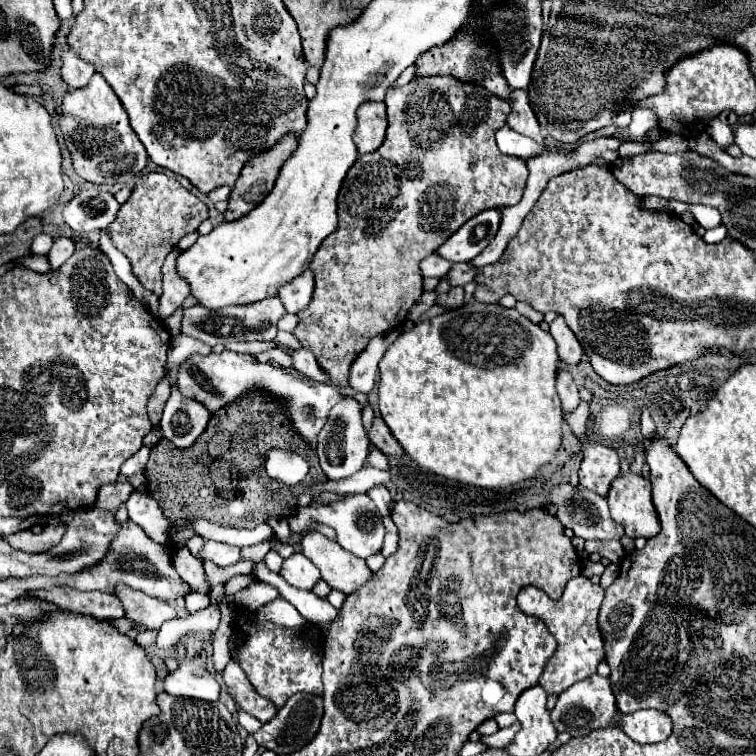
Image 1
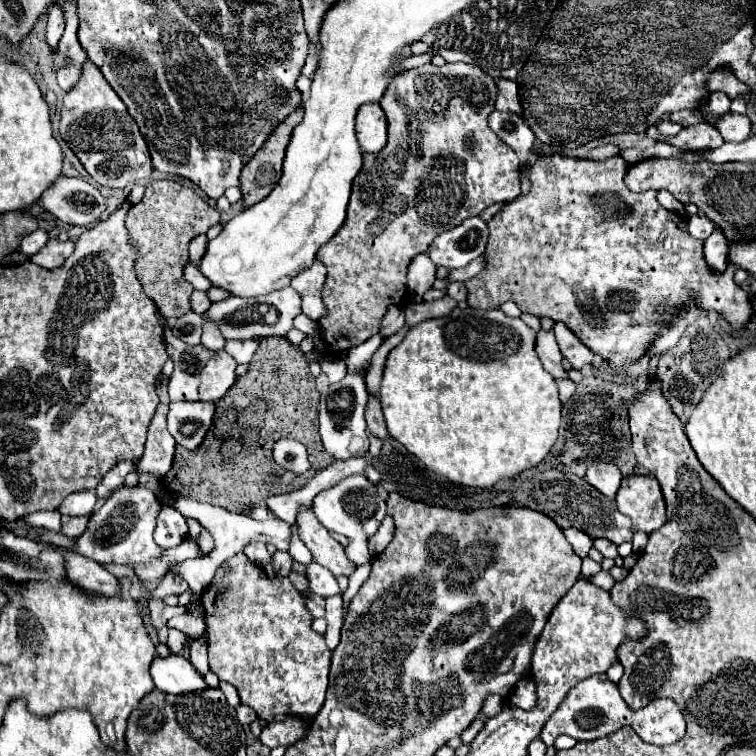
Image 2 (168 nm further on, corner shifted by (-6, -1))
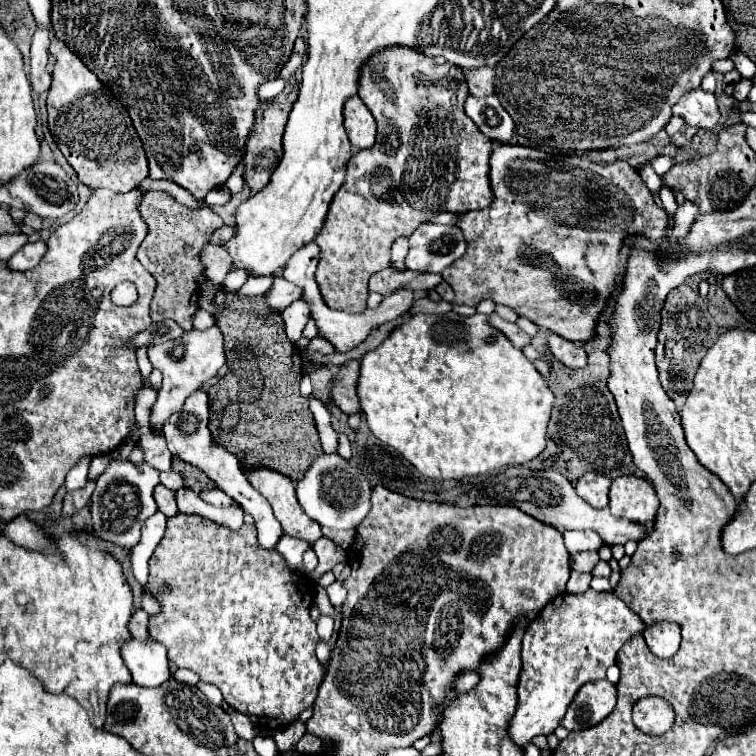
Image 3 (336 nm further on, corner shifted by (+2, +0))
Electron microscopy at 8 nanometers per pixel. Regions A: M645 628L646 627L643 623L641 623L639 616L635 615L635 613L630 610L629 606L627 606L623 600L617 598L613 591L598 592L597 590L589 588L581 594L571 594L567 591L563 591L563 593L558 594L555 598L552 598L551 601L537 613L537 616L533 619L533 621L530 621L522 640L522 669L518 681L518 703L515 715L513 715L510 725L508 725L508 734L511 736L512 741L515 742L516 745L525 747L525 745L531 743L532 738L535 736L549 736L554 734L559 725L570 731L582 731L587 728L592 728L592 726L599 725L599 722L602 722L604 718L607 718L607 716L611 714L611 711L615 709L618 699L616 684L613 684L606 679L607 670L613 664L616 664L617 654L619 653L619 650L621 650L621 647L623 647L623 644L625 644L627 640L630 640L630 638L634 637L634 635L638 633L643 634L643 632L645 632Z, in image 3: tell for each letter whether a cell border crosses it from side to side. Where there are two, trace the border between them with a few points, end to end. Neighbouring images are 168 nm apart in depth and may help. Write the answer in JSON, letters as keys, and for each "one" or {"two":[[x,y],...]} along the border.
{"A":{"two":[[605,679],[599,678],[587,681],[570,701],[559,722],[560,724]]}}

